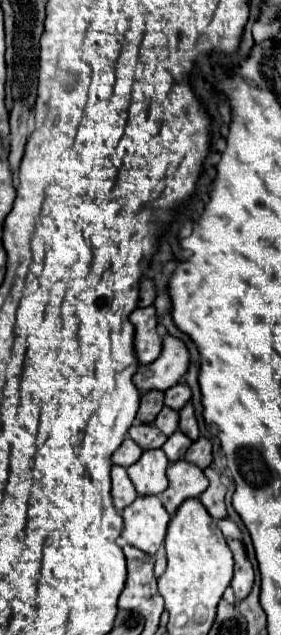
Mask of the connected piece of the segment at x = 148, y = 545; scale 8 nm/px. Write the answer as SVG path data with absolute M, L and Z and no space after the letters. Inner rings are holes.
M156 495L138 497L122 511L124 531L122 537L136 549L154 555L164 543L170 515Z

